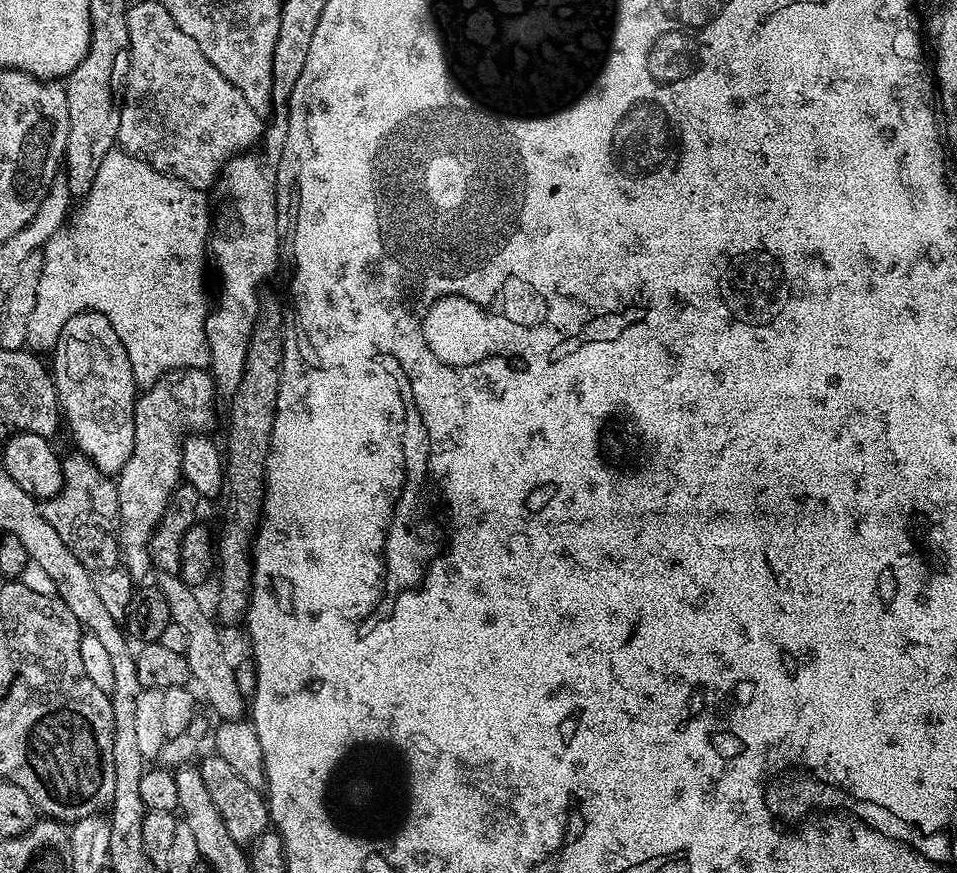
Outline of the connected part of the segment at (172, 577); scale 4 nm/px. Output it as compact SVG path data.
M159 572L155 578L157 579L154 580L155 585L163 594L173 623L180 626L186 634L187 650L184 657L188 664L188 673L191 679L196 680L200 686L199 691L202 696L204 692L207 702L217 715L216 717L220 720L241 719L248 706L246 697L240 692L238 684L236 684L233 663L225 657L226 652L216 630L217 625L214 620L213 622L210 620L202 608L202 604L195 594L197 591L175 573Z

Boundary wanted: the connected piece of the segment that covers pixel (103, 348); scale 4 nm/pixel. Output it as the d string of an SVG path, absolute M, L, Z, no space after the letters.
M79 312L62 326L62 334L51 353L50 371L52 381L56 383L56 397L60 400L60 411L63 423L72 431L72 440L77 444L79 455L90 458L98 470L107 476L115 477L130 462L134 440L134 410L138 385L134 378L134 370L130 366L130 358L126 354L126 346L122 346L122 338L114 334L114 326L110 326L110 318L97 312Z

